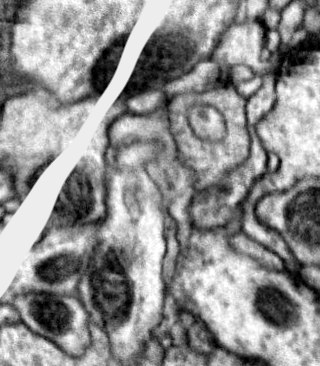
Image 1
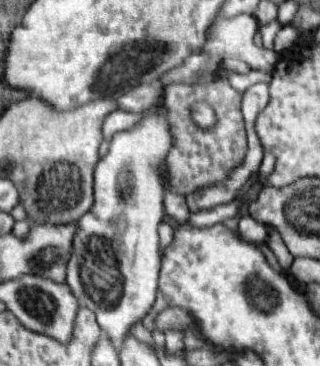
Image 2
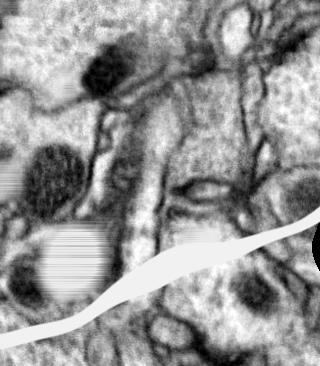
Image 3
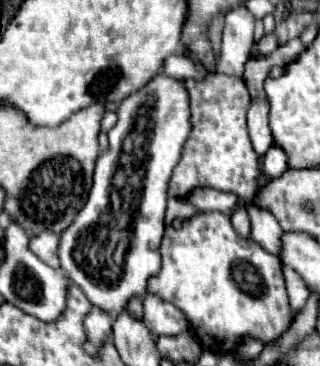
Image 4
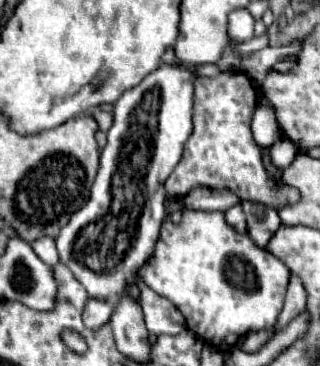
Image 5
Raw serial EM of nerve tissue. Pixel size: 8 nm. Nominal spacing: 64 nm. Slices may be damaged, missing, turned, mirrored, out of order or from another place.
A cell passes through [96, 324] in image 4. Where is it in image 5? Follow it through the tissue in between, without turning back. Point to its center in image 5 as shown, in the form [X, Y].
[97, 312]

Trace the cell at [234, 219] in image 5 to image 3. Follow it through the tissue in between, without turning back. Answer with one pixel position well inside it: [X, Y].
[243, 218]

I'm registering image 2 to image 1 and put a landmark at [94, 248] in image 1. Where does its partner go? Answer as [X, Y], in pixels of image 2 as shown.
[82, 239]

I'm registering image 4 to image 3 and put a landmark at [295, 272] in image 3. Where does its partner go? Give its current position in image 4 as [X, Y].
[294, 270]

